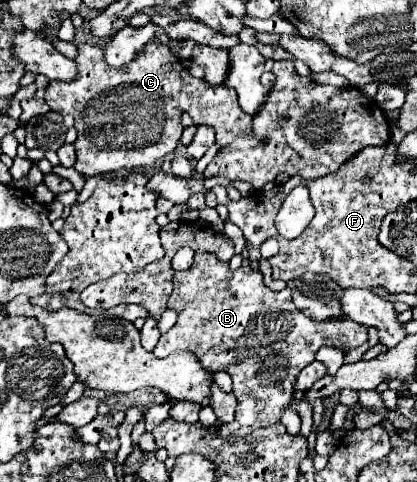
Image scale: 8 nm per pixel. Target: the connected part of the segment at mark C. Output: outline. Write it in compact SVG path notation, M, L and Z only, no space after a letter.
M151 40L125 68L109 68L101 60L101 50L89 44L77 46L73 62L77 64L77 80L71 80L69 84L51 80L45 88L45 102L51 110L59 114L71 114L75 118L75 170L83 176L99 176L121 168L135 170L153 166L157 160L163 160L179 144L183 132L181 112L187 112L197 124L213 126L216 130L216 143L220 147L231 144L239 134L245 134L251 128L251 116L241 110L235 90L225 86L209 86L205 80L193 78L189 70L179 62L179 58L169 50L169 46L159 46L157 40Z

